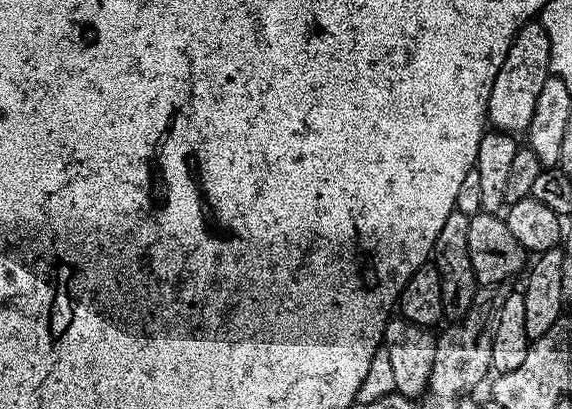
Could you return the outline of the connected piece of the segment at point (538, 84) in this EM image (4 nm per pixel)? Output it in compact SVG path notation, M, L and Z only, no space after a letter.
M531 20L518 29L508 56L492 84L488 122L495 131L525 132L530 127L532 112L536 112L536 96L544 88L544 80L550 74L550 41L541 21Z

